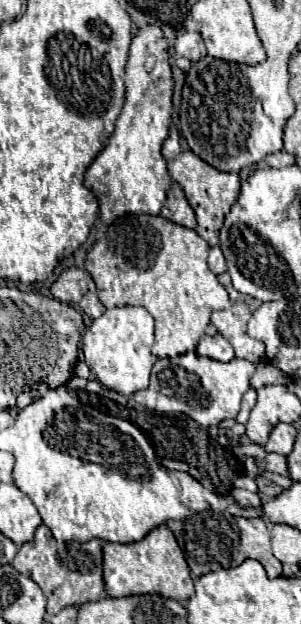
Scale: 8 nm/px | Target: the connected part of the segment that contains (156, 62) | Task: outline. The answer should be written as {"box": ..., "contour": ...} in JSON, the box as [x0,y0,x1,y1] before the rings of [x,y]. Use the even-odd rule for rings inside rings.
{"box":[84,26,174,224],"contour":[[[142,26],[132,38],[130,58],[124,68],[126,102],[116,120],[116,128],[104,150],[86,170],[84,184],[100,202],[100,218],[104,224],[124,214],[160,214],[170,188],[170,174],[160,152],[162,142],[172,126],[172,94],[174,74],[170,66],[168,40],[158,26]]]}

